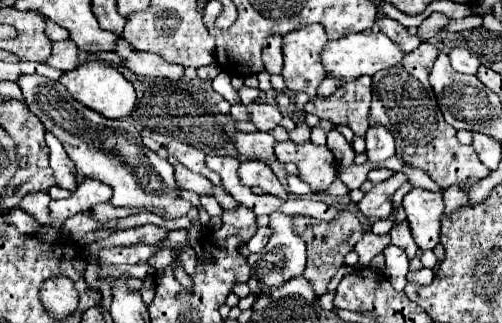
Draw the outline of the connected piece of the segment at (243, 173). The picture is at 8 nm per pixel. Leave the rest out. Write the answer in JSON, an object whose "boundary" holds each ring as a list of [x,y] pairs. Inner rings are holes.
{"boundary":[[[244,162],[244,164],[240,164],[238,174],[240,174],[240,180],[244,186],[260,186],[264,190],[264,194],[272,194],[282,200],[288,198],[288,192],[278,182],[274,172],[262,162]]]}

